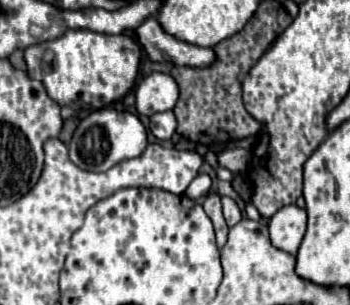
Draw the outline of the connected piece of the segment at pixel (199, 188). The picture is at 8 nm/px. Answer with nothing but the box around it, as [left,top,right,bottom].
[185,174,211,200]

